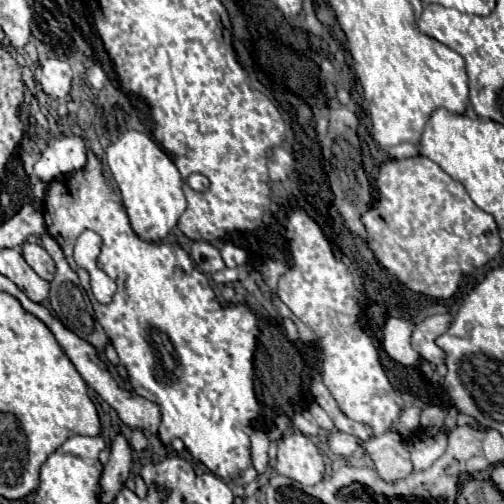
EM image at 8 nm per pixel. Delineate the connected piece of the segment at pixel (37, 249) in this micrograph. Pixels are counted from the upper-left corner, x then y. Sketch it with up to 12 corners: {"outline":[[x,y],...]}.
{"outline":[[24,243],[26,263],[46,281],[56,265],[38,243]]}

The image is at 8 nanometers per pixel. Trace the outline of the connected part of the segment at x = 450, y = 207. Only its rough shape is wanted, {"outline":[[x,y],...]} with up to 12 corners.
{"outline":[[428,157],[386,161],[362,217],[408,289],[450,299],[500,253]]}

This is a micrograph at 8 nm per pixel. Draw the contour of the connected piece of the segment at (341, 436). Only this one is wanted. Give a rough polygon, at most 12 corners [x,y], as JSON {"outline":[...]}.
{"outline":[[330,431],[326,443],[334,455],[350,457],[360,447],[360,439]]}

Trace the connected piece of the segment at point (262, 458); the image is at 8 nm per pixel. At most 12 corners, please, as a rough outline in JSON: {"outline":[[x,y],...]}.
{"outline":[[252,437],[252,463],[258,475],[268,469],[268,437]]}

